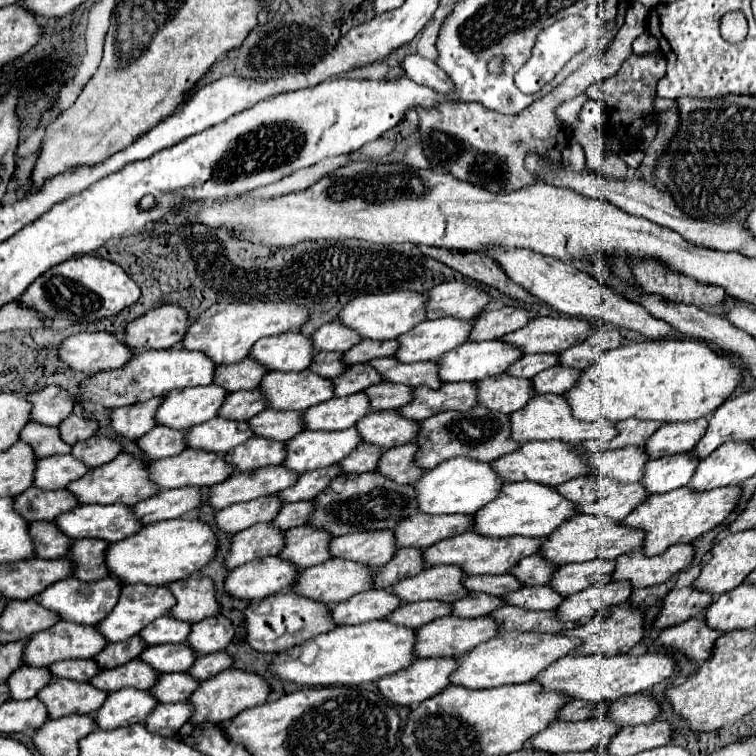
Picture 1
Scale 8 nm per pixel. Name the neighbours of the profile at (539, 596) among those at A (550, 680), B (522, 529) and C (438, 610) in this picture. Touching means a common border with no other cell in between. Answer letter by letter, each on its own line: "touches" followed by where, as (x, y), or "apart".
A: apart
B: apart
C: apart

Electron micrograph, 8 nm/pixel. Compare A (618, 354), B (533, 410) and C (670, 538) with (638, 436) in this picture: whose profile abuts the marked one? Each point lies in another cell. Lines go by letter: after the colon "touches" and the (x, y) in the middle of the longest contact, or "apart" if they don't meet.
A: touches (638, 420)
B: touches (614, 436)
C: apart

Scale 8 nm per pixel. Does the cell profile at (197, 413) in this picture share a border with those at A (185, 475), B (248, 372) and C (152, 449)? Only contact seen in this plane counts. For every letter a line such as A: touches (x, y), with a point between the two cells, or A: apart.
A: apart
B: touches (220, 386)
C: touches (168, 427)

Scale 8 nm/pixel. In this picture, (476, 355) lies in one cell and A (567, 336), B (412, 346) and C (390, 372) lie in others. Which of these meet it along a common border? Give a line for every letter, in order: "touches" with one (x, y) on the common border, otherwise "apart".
A: touches (512, 345)
B: touches (451, 349)
C: touches (437, 374)

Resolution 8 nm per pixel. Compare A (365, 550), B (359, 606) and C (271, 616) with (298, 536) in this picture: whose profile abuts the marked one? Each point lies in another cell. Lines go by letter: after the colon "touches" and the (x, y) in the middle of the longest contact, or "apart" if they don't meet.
A: touches (326, 548)
B: apart
C: apart

